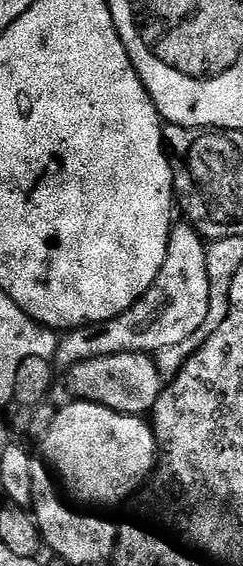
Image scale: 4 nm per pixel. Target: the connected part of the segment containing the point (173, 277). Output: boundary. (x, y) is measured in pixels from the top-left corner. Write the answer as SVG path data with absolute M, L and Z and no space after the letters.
M191 223L173 224L172 233L168 237L168 254L164 260L162 271L158 279L122 315L118 315L109 321L100 321L97 325L81 325L78 329L67 330L60 337L60 346L56 349L54 358L57 366L71 367L77 365L80 361L89 361L99 357L109 357L115 353L147 353L155 354L157 349L162 347L174 347L174 343L182 343L182 339L190 339L198 327L206 320L206 311L210 311L210 275L206 267L206 251L208 245L205 238L201 237L196 226Z

